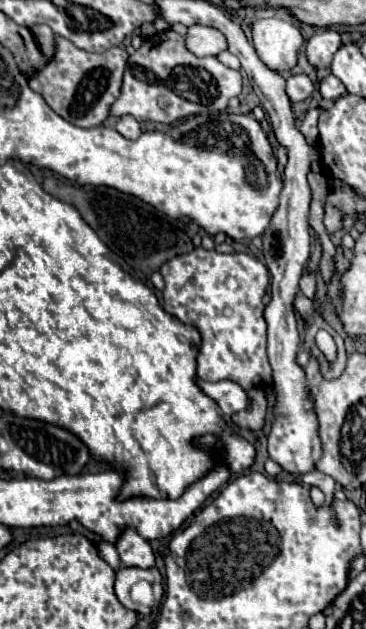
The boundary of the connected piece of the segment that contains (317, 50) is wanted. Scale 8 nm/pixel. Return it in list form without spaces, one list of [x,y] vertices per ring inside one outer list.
[[[326,29],[322,33],[316,33],[306,43],[306,57],[308,63],[316,69],[328,69],[332,63],[332,57],[336,49],[342,45],[342,37],[334,29]]]

